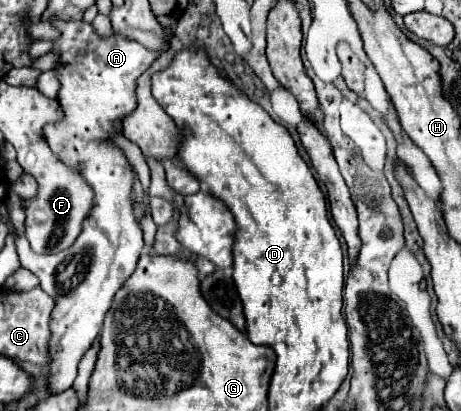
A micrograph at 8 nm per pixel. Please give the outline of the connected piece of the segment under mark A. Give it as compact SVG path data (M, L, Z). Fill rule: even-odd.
M53 16L49 22L59 30L51 52L57 54L53 72L61 84L57 102L63 110L63 118L47 124L43 134L59 160L69 168L79 170L85 182L93 188L95 198L93 210L83 220L83 230L71 248L55 256L35 254L24 235L16 237L16 248L21 266L31 270L39 278L41 288L57 300L51 324L53 336L49 342L49 348L53 348L49 380L53 392L63 392L71 388L81 356L101 332L103 316L109 310L115 292L135 270L145 246L131 200L133 170L111 136L119 134L113 124L121 122L137 108L137 78L153 64L153 60L171 48L171 42L151 52L119 32L99 36L85 20L59 20Z

